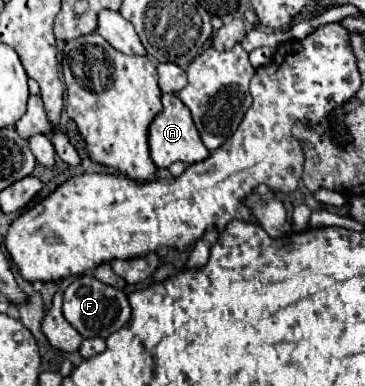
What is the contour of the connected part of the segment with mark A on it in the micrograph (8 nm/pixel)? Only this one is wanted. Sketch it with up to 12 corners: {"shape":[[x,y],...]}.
{"shape":[[176,94],[150,124],[158,168],[210,156],[190,110]]}

